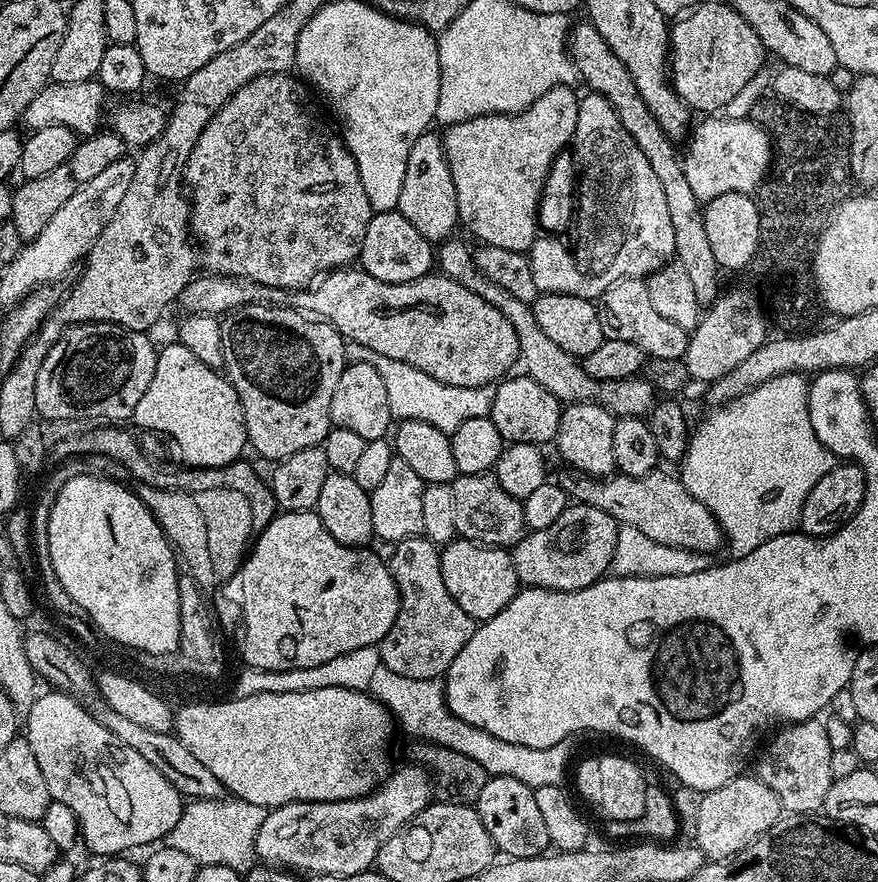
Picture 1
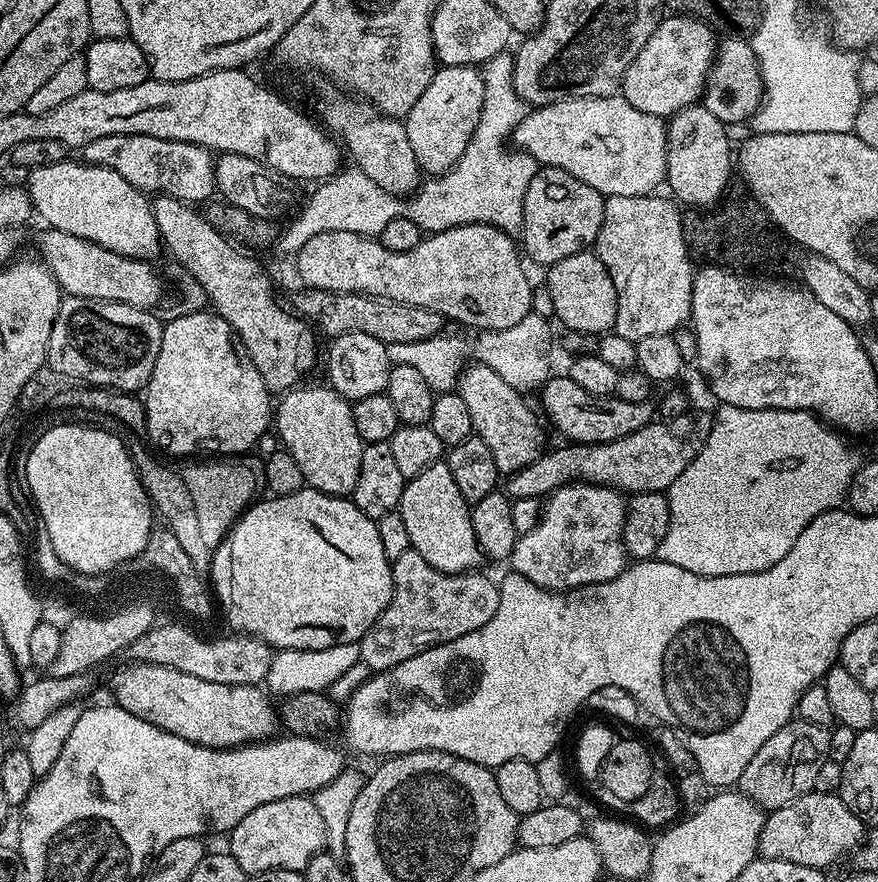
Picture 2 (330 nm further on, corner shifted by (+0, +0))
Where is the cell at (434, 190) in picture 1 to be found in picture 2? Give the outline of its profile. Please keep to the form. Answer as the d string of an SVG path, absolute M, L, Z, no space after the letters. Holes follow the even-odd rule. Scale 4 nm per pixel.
M470 64L437 67L434 78L430 78L430 86L426 86L418 102L414 102L410 114L403 117L406 138L410 138L410 147L414 150L414 158L418 158L421 173L429 177L440 176L462 158L466 146L470 146L470 138L474 138L483 97L484 73L479 67Z

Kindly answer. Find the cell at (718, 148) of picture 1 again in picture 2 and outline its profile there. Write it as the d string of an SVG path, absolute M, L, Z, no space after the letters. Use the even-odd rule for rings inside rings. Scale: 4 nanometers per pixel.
M623 95L615 96L591 96L590 98L566 98L562 102L554 102L543 106L536 106L531 109L522 118L522 122L518 122L518 126L512 132L510 137L511 143L517 149L526 154L530 154L535 158L537 165L546 168L557 168L558 170L566 170L566 174L574 174L574 178L578 178L582 182L586 182L586 186L594 186L594 190L598 190L601 196L607 198L609 196L650 196L657 191L656 188L665 183L668 171L666 170L666 146L668 145L668 126L661 117L654 114L642 114L642 110L638 110L634 106L630 106L630 102L624 100Z

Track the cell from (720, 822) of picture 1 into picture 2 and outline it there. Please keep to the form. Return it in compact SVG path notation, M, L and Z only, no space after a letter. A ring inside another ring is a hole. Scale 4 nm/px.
M799 718L789 720L786 726L782 726L782 730L778 730L778 734L764 743L754 758L750 758L750 766L742 770L739 791L765 810L781 808L805 796L815 789L818 770L822 770L824 763L829 760L831 737L829 729L814 726L814 722Z

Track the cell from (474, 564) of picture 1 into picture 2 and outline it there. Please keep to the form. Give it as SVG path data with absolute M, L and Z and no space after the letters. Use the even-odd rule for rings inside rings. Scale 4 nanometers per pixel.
M447 463L431 464L422 474L407 481L402 490L398 509L406 534L410 534L412 548L434 566L446 574L471 572L481 567L482 553L478 540L474 538L472 510L467 500L462 498L454 474L450 474Z

